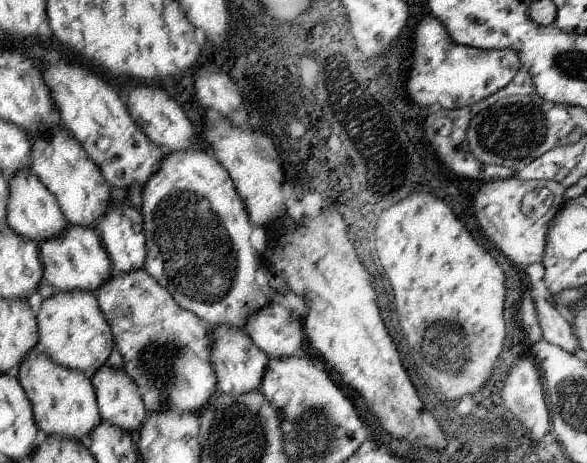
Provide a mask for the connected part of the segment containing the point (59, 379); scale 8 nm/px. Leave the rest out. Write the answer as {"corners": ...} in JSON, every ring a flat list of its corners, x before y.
{"corners":[[32,348,30,354,18,366,16,378,20,380,22,388,26,390,26,396,30,398,40,436,64,436,88,442,90,432,100,424,102,416,98,412,92,380,84,372,56,364,50,356]]}

